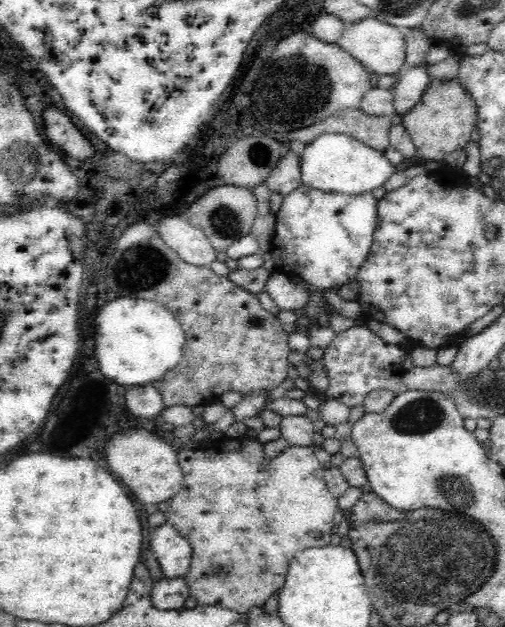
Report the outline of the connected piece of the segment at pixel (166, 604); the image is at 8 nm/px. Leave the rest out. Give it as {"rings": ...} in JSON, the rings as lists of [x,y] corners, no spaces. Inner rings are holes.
{"rings":[[[162,576],[154,583],[152,605],[161,610],[179,610],[190,597],[190,591],[184,576],[169,578]]]}

